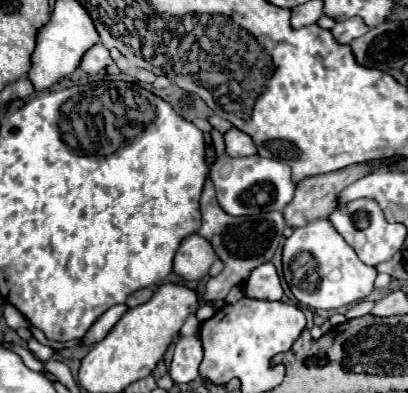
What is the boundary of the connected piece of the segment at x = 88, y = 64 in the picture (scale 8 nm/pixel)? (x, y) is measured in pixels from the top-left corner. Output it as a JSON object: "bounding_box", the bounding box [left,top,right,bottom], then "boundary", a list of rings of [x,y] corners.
{"bounding_box":[80,42,112,74],"boundary":[[[100,42],[94,44],[92,48],[88,48],[80,60],[80,68],[86,72],[86,74],[98,74],[100,70],[108,68],[112,64],[112,58],[110,58],[110,52],[108,48],[104,48]]]}

